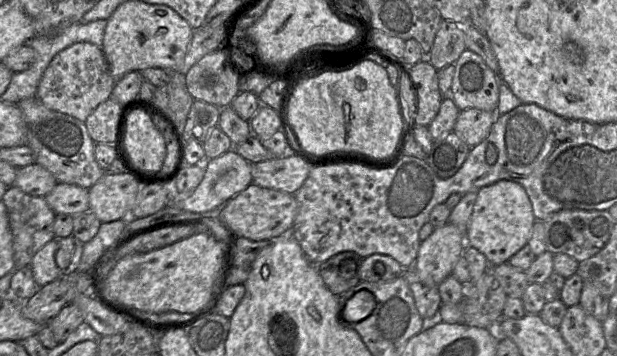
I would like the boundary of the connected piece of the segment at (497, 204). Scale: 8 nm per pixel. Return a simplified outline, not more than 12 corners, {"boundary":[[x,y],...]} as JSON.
{"boundary":[[520,184],[477,192],[466,244],[491,266],[526,246],[536,218]]}

